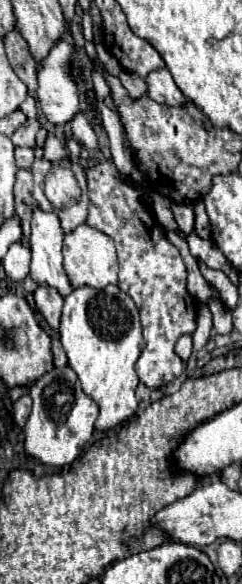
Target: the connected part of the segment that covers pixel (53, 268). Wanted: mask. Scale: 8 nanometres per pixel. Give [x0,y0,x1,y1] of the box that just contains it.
[30,207,72,297]

